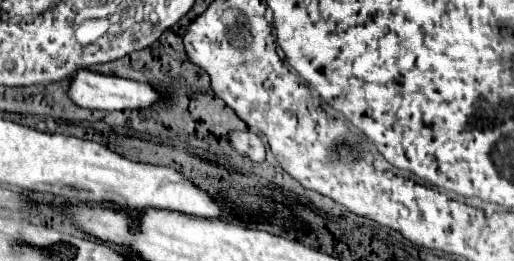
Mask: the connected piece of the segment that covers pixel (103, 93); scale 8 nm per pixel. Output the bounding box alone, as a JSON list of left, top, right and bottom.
[66,69,158,111]

